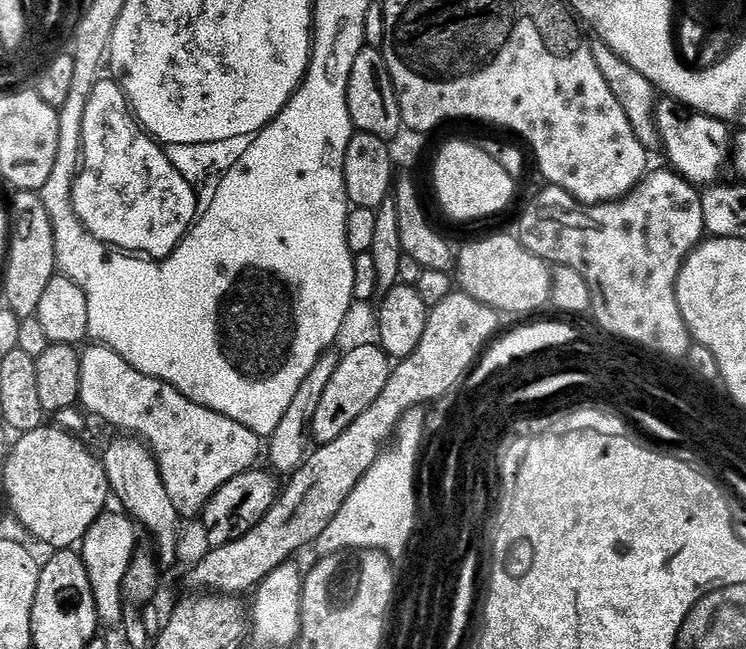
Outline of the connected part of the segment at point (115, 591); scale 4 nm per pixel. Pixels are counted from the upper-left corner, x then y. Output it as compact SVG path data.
M101 513L80 543L80 553L90 580L91 592L94 594L95 608L98 610L101 623L104 624L118 622L124 614L123 584L137 551L135 548L138 530L135 523L127 515L117 513Z

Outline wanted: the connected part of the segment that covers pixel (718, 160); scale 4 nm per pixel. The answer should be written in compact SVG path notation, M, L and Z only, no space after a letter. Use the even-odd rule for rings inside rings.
M664 98L655 105L656 133L659 143L668 155L671 171L697 186L712 186L721 178L724 163L730 160L730 128L722 120L704 116L679 104L677 100Z

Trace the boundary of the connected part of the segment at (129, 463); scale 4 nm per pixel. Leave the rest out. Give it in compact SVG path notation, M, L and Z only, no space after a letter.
M120 438L117 444L112 444L102 455L104 473L108 479L108 486L113 497L120 499L120 504L125 513L141 529L143 527L152 535L156 543L155 555L159 563L172 564L176 560L176 527L182 523L182 517L170 502L170 494L166 494L166 486L160 477L151 452L143 443L132 438Z

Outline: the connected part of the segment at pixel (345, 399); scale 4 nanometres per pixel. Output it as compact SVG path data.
M379 344L361 346L358 350L350 350L349 353L339 357L334 374L330 378L330 386L326 386L326 394L322 394L322 403L318 405L318 411L314 413L310 436L317 445L329 444L362 414L382 394L386 382L392 376L393 361L387 352Z

